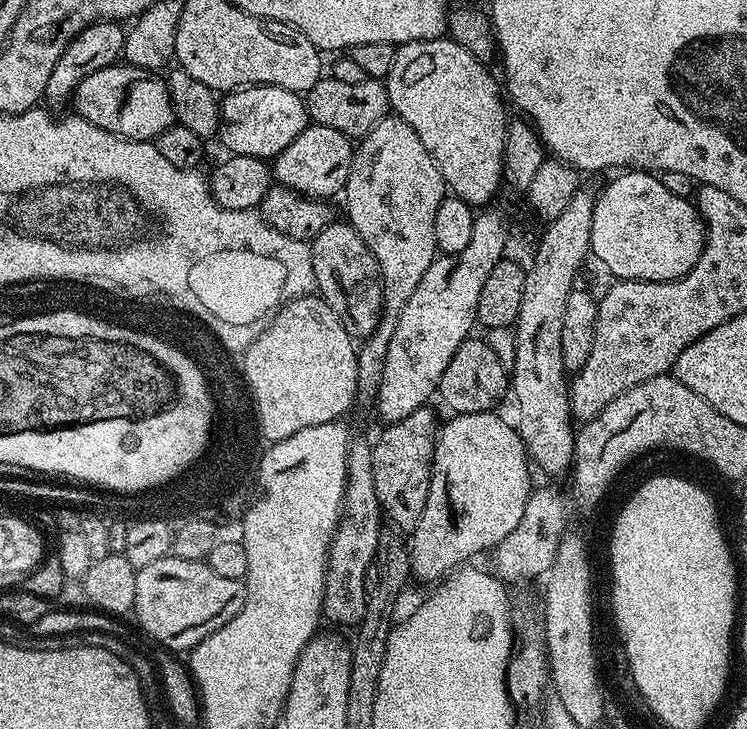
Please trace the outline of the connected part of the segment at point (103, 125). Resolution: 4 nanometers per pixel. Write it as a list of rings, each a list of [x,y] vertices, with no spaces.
[[[117,62],[82,78],[74,93],[75,115],[102,130],[127,140],[155,141],[176,118],[170,90],[159,75]]]

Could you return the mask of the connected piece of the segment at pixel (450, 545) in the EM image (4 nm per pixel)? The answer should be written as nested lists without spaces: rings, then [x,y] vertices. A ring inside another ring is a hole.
[[[495,411],[465,412],[453,415],[439,425],[436,434],[436,449],[432,459],[432,481],[426,494],[426,510],[418,518],[418,526],[410,533],[410,551],[412,554],[412,576],[420,580],[439,581],[449,572],[461,567],[471,556],[479,552],[491,553],[518,526],[522,510],[533,494],[534,483],[528,473],[530,457],[524,450],[519,432],[511,423],[496,416]]]

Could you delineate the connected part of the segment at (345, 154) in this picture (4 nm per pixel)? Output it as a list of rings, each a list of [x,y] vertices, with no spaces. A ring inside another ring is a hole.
[[[309,123],[308,127],[286,146],[271,161],[270,167],[275,183],[281,188],[293,188],[304,196],[317,198],[339,197],[350,178],[354,144],[349,136],[338,130],[330,130],[330,126],[318,126]]]

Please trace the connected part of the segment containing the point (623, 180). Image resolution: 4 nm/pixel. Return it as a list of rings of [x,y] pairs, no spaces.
[[[624,170],[613,176],[616,177],[614,177],[604,189],[599,189],[596,197],[594,216],[590,222],[591,255],[593,257],[597,256],[597,258],[604,263],[605,270],[613,272],[613,277],[621,280],[677,280],[678,278],[682,278],[696,265],[704,249],[706,229],[704,227],[704,220],[696,210],[695,203],[689,198],[678,198],[677,194],[672,194],[670,190],[666,190],[666,186],[663,185],[661,177],[647,170]]]

